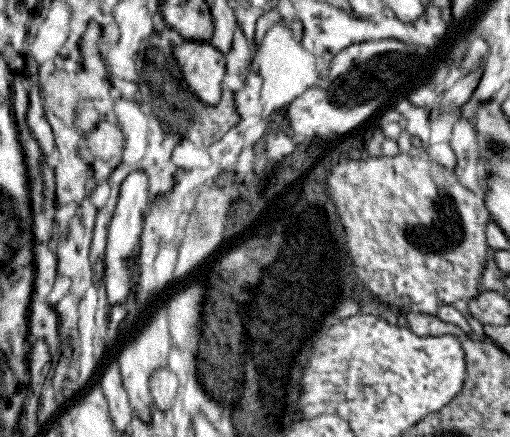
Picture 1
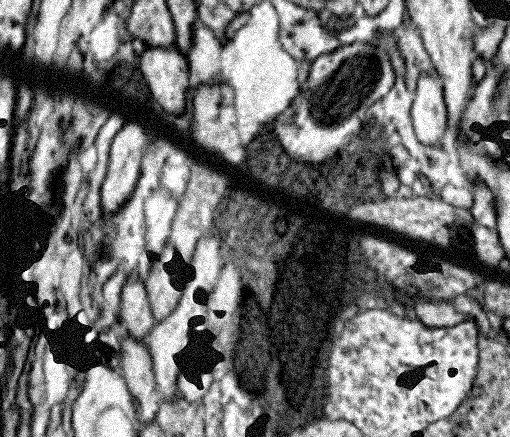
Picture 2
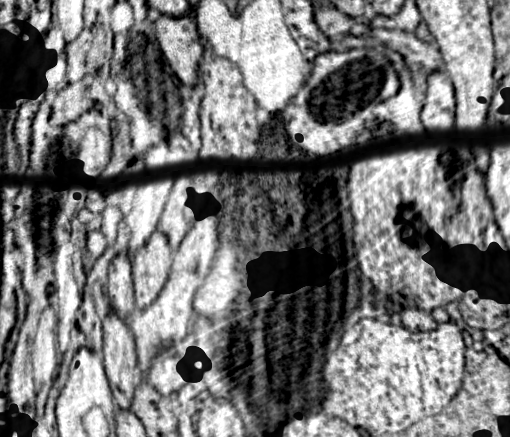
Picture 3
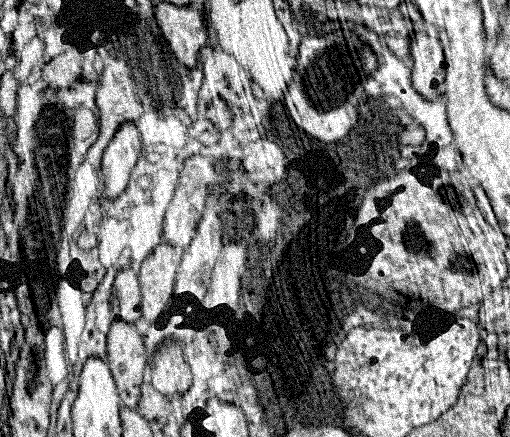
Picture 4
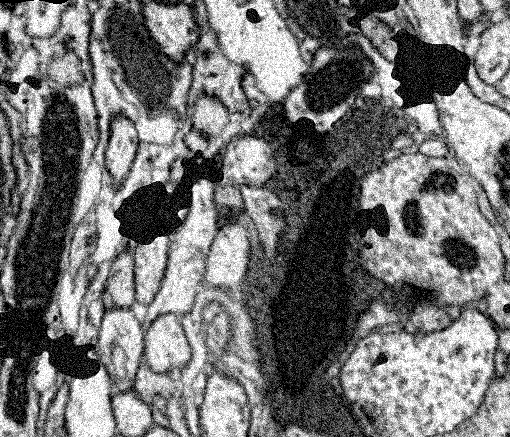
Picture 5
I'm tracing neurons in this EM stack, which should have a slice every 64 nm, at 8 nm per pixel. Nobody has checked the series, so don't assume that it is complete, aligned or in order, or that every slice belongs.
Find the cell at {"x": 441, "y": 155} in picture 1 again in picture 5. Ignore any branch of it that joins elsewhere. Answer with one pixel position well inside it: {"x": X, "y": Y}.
{"x": 437, "y": 148}

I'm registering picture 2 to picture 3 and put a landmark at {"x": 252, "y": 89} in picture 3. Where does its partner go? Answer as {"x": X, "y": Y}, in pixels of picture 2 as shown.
{"x": 243, "y": 103}

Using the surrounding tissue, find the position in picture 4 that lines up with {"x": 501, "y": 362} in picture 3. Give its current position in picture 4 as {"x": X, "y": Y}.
{"x": 505, "y": 368}

